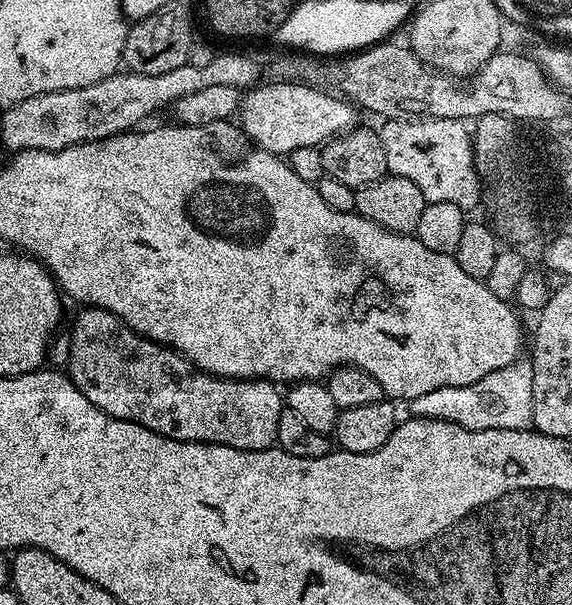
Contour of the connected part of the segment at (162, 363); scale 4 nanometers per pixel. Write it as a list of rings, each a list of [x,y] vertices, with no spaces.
[[[82,306],[69,331],[67,374],[79,393],[103,413],[116,419],[143,425],[163,437],[184,443],[214,443],[240,451],[262,451],[277,441],[283,395],[278,384],[268,379],[222,379],[193,366],[171,347],[163,347],[133,331],[119,317],[101,307]]]

